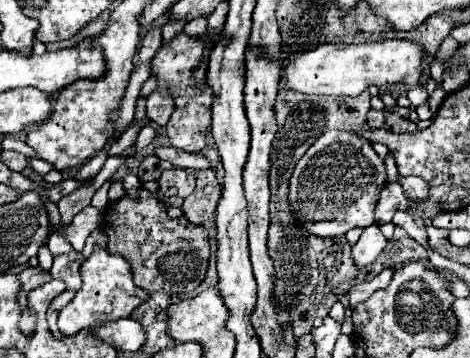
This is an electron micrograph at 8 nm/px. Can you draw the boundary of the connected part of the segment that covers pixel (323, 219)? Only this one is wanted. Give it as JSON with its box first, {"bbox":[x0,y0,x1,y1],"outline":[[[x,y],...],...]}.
{"bbox":[288,130,384,238],"outline":[[[330,130],[298,160],[288,186],[288,206],[308,234],[336,238],[350,228],[374,224],[374,206],[384,184],[384,162],[376,156],[372,144],[352,132]]]}

